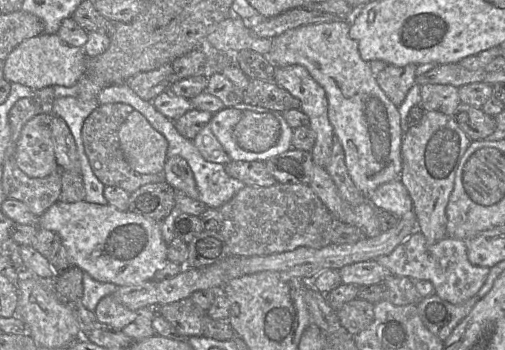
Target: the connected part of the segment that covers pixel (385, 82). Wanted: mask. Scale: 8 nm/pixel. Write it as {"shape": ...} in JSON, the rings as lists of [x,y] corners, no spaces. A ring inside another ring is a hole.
{"shape":[[[409,64],[404,67],[387,65],[376,75],[378,85],[395,106],[401,105],[416,83],[417,65],[419,64]]]}

